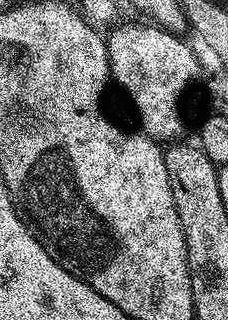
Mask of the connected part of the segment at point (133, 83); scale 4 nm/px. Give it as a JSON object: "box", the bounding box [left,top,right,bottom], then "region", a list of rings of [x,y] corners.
{"box":[105,24,199,144],"region":[[[158,24],[147,25],[151,26],[119,26],[111,35],[108,33],[105,38],[107,55],[114,85],[119,85],[127,93],[127,98],[131,101],[136,116],[139,117],[138,125],[142,133],[160,144],[167,144],[182,135],[179,133],[183,130],[183,101],[186,100],[187,93],[190,92],[191,85],[199,74],[199,58],[179,39],[178,33]]]}

